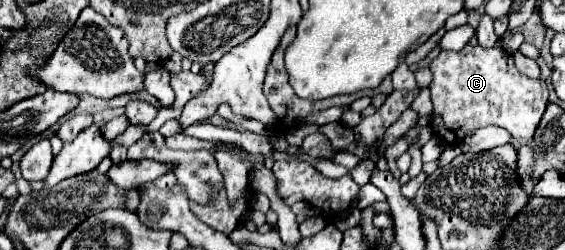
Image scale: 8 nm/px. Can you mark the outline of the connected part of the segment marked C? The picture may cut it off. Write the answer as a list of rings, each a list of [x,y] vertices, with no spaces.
[[[465,46],[459,52],[451,52],[451,50],[443,50],[433,62],[431,62],[431,72],[433,72],[433,82],[429,86],[431,90],[431,102],[433,102],[433,120],[431,120],[431,128],[449,144],[457,144],[461,142],[467,134],[475,132],[477,128],[483,126],[501,126],[505,128],[511,138],[515,140],[529,140],[535,130],[537,124],[547,108],[547,96],[549,96],[549,88],[545,82],[541,80],[531,80],[527,76],[523,76],[515,64],[511,54],[507,54],[503,48],[483,48],[483,46]]]

